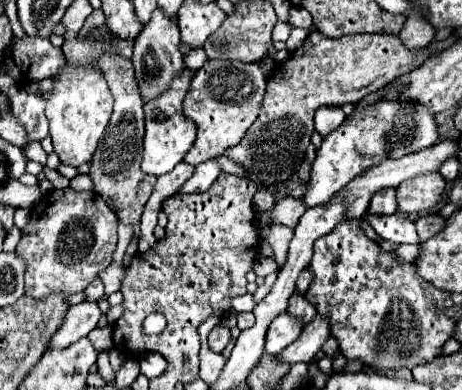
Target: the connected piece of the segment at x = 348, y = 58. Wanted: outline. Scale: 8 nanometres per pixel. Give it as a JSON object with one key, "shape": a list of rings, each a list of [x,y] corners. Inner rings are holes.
{"shape":[[[314,31],[306,37],[300,49],[280,63],[280,67],[276,63],[266,83],[258,119],[246,131],[246,137],[238,145],[226,149],[224,155],[242,165],[248,179],[258,187],[280,187],[306,157],[310,135],[314,133],[314,113],[318,107],[342,107],[346,103],[356,105],[360,99],[378,91],[396,77],[410,73],[410,69],[418,67],[428,57],[430,53],[426,49],[406,49],[398,35],[358,33],[330,39]]]}

